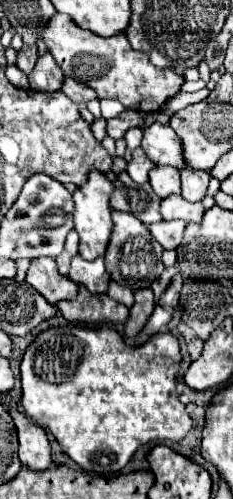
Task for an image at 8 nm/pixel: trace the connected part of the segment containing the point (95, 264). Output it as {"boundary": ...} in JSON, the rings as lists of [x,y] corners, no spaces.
{"boundary":[[[75,256],[71,260],[71,270],[69,270],[69,278],[75,284],[83,284],[91,294],[105,294],[107,286],[111,282],[103,258],[97,258],[93,262],[83,260],[81,256]]]}

